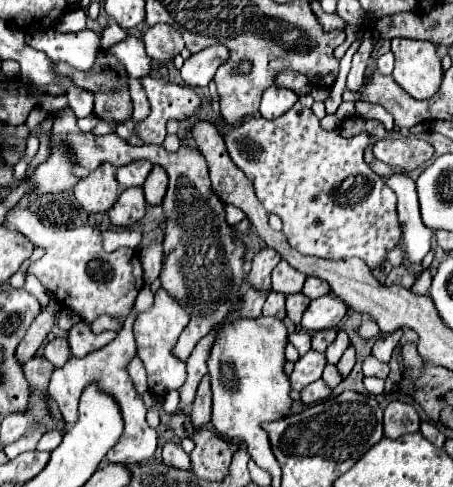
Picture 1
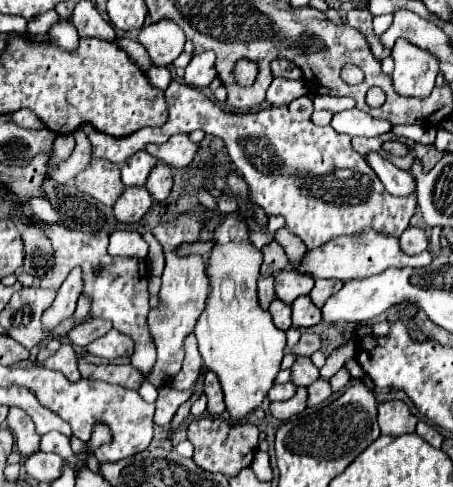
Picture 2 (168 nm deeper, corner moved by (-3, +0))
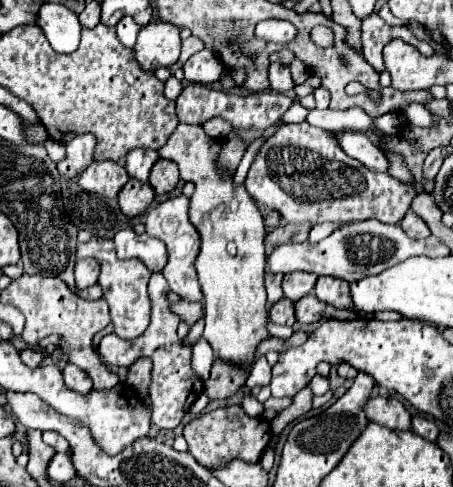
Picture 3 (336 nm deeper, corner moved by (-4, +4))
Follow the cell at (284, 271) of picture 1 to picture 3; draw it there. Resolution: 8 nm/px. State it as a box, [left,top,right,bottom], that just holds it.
[282,272,318,302]

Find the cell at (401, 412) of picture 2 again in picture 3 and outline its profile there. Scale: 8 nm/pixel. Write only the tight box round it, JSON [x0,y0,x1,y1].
[364,396,412,430]

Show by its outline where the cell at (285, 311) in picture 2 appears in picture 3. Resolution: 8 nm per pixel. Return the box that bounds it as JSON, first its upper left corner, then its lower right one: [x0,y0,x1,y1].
[270,298,296,326]

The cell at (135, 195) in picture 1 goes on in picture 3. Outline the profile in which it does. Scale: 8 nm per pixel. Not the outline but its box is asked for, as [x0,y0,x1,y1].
[118,180,154,218]

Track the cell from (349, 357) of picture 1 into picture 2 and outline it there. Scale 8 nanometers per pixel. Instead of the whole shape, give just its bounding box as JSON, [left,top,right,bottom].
[329,368,349,392]

